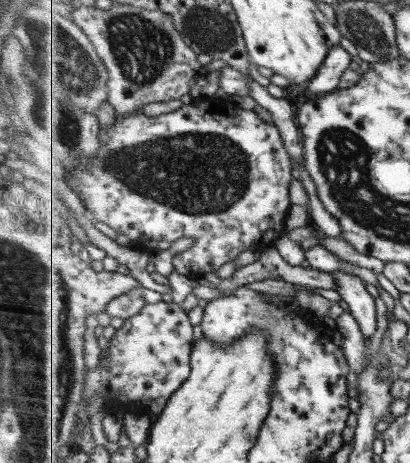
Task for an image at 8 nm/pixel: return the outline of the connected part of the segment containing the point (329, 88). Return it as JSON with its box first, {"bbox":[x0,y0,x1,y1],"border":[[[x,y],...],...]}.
{"bbox":[307,44,350,97],"border":[[[339,44],[333,46],[323,67],[307,85],[307,93],[319,97],[338,91],[345,72],[349,70],[350,62],[349,52],[342,51]]]}

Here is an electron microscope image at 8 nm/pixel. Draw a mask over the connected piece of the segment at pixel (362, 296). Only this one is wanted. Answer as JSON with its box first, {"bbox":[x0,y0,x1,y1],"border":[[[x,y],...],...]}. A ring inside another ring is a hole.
{"bbox":[331,270,377,339],"border":[[[340,270],[331,272],[337,281],[337,292],[348,304],[355,320],[361,326],[364,339],[369,339],[377,332],[377,304],[365,288],[361,278]]]}

